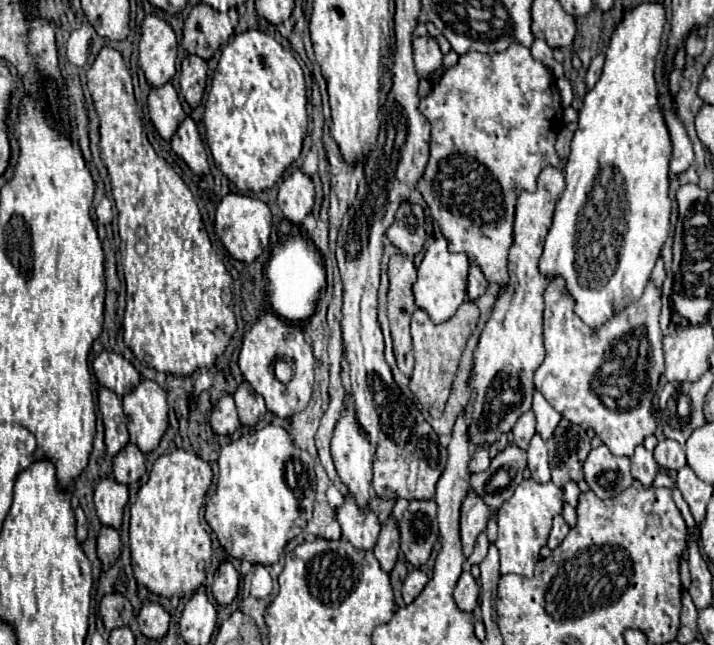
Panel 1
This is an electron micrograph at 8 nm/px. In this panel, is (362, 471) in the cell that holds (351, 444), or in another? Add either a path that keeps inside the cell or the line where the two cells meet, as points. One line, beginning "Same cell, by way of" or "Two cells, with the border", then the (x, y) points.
Same cell, by way of (357, 457)

